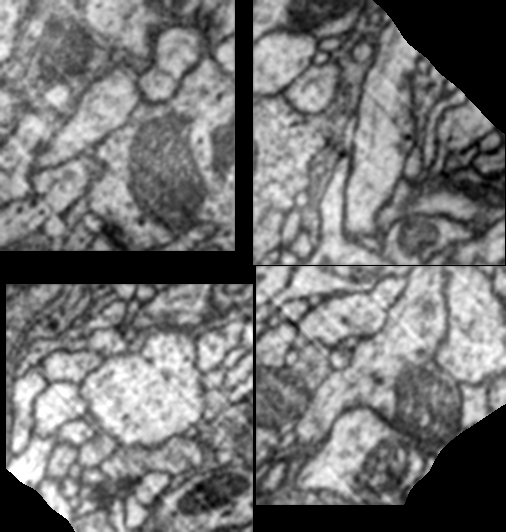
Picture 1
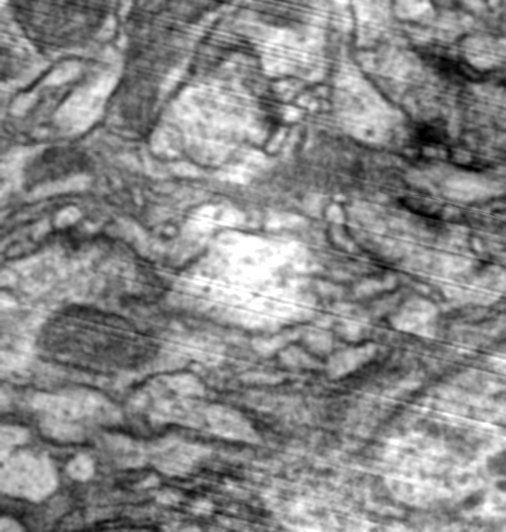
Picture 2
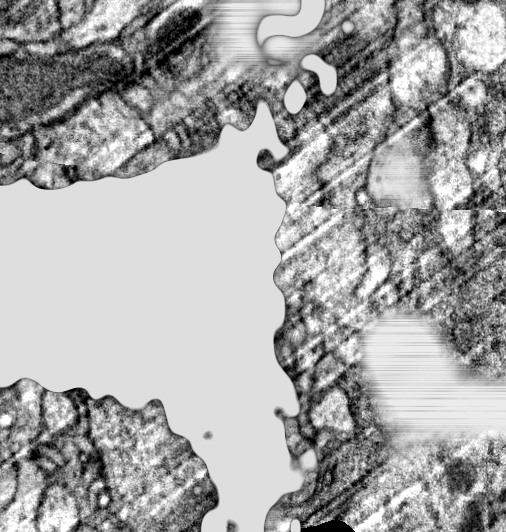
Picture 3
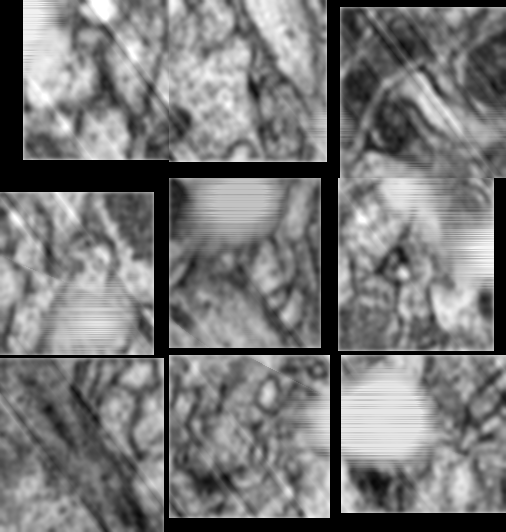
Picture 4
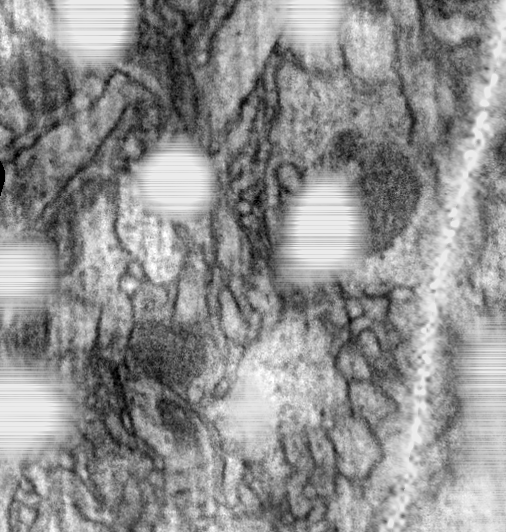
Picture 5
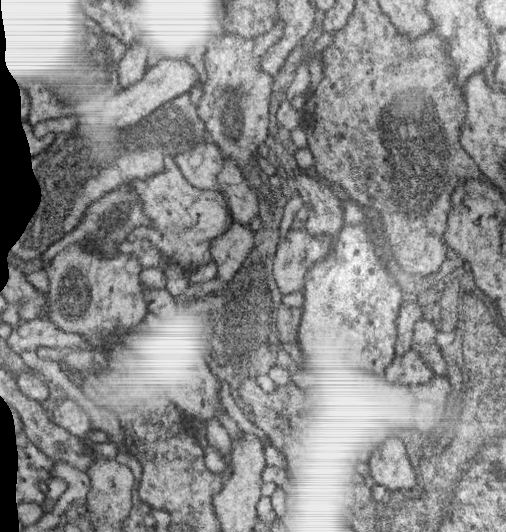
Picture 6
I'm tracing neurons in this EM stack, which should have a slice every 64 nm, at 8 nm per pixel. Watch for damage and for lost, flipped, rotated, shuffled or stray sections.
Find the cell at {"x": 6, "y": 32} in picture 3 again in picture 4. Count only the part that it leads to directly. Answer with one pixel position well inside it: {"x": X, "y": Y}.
{"x": 504, "y": 71}

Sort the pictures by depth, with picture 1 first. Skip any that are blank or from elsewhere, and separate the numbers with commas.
1, 5, 4, 6, 2, 3

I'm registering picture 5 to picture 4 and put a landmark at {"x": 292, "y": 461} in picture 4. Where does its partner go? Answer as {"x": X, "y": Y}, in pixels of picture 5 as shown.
{"x": 210, "y": 500}

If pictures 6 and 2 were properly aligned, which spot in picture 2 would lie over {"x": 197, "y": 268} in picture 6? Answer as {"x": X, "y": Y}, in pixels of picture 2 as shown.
{"x": 272, "y": 135}

